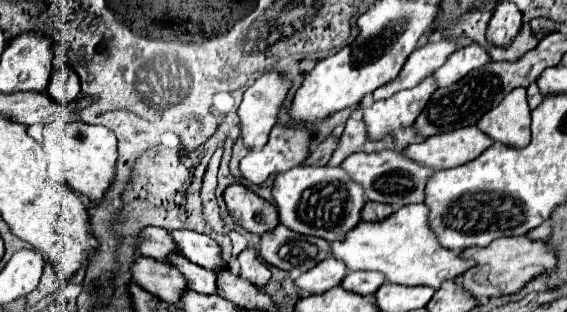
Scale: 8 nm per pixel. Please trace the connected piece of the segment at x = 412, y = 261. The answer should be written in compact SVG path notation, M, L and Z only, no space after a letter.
M426 204L404 206L388 220L382 220L378 224L360 222L352 232L348 232L344 242L332 242L330 246L332 256L344 260L350 270L378 270L392 284L422 284L436 290L442 286L442 282L462 276L468 268L472 268L472 264L476 264L474 260L454 254L436 240L436 234L428 224Z

